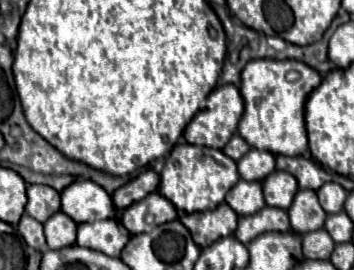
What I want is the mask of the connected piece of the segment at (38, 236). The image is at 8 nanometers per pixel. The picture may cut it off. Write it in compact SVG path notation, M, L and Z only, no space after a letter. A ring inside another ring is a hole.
M24 214L18 222L18 232L22 234L22 238L26 240L28 246L36 248L36 250L44 250L46 248L46 238L44 238L44 226L34 220L32 216Z

